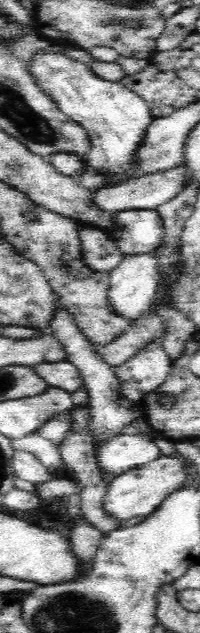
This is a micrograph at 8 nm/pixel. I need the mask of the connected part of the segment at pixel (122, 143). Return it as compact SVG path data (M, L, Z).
M41 51L33 72L44 92L58 103L60 110L78 122L90 136L91 149L85 155L89 172L103 180L100 187L116 188L135 180L142 168L140 148L156 120L148 102L130 92L122 83L102 79L62 55L44 55Z

